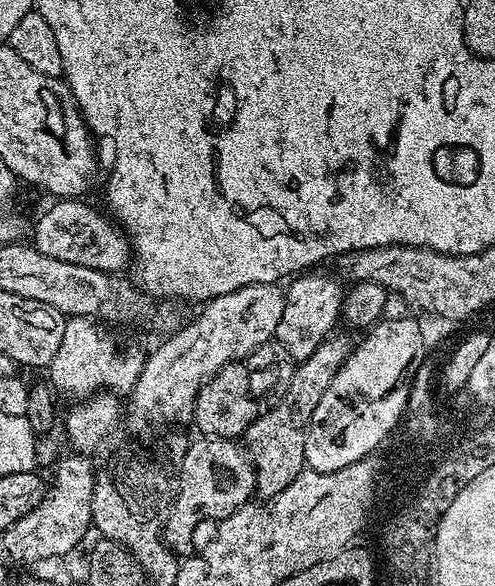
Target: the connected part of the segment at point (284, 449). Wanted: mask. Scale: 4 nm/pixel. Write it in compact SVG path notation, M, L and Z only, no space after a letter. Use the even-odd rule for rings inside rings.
M330 334L327 339L311 354L311 358L300 361L291 374L291 383L287 385L287 394L276 397L274 408L262 411L245 431L244 439L249 440L247 452L253 466L253 483L258 497L268 498L287 490L295 478L304 472L305 433L309 430L311 414L315 414L315 406L319 406L319 398L327 394L327 386L331 386L331 378L339 374L343 362L353 352L354 341L345 336Z

